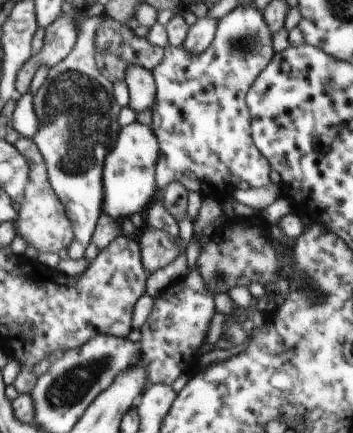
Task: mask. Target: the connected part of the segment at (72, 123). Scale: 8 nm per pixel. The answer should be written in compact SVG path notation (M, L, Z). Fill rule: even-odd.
M102 16L83 20L72 51L50 68L44 84L33 96L34 112L40 126L32 140L47 163L48 181L72 222L74 238L67 249L71 260L80 260L84 256L84 250L98 228L104 205L104 158L121 130L118 124L121 107L115 100L116 82L104 78L95 63L98 52L96 30L100 29L100 22Z

